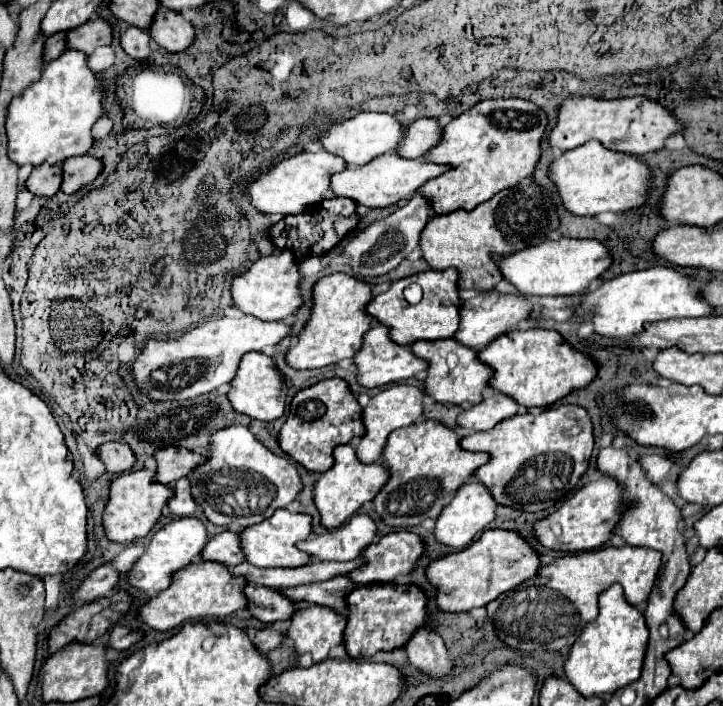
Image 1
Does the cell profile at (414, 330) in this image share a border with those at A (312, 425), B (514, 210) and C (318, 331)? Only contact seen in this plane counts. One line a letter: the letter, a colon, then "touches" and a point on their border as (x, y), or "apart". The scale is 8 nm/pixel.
A: apart
B: touches (448, 268)
C: touches (368, 312)

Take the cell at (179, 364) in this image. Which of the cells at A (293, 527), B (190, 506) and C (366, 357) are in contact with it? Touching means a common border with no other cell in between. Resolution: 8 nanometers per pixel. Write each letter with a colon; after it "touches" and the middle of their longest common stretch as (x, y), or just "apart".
A: apart
B: apart
C: apart

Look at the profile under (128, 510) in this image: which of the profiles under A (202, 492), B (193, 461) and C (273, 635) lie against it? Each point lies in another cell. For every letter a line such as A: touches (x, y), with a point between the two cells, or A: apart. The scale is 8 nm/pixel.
A: apart
B: touches (160, 482)
C: apart

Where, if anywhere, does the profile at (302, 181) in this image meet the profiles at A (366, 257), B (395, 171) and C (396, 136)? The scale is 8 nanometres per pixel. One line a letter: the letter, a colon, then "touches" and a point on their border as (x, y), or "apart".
A: apart
B: touches (331, 177)
C: touches (338, 155)

